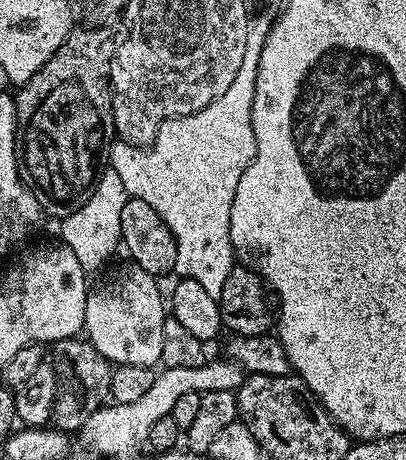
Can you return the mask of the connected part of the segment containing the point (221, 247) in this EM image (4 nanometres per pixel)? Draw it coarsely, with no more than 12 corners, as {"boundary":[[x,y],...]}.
{"boundary":[[251,29],[233,84],[153,144],[112,141],[127,195],[170,228],[174,273],[218,299],[255,159]]}

